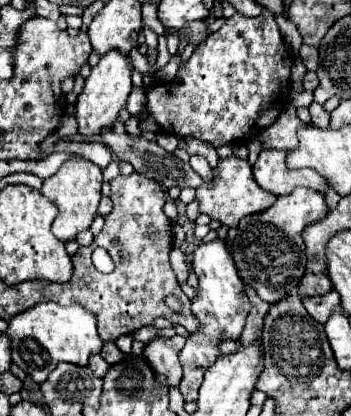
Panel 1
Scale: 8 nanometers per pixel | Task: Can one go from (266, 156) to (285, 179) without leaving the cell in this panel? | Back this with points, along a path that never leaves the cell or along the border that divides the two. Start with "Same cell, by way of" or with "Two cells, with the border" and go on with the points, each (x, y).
Same cell, by way of (279, 171)

